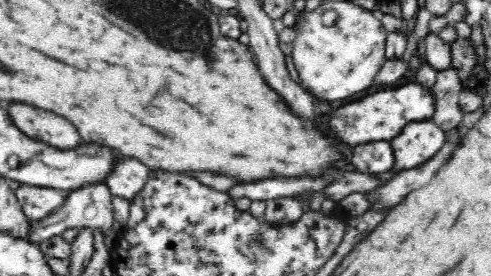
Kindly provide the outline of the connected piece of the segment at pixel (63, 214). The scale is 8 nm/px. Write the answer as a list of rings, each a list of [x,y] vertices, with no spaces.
[[[90,182],[82,188],[70,190],[66,193],[66,198],[62,201],[60,208],[56,208],[52,214],[44,216],[42,220],[30,221],[30,226],[27,226],[28,242],[38,246],[46,240],[54,238],[54,236],[62,236],[70,228],[91,229],[92,227],[102,227],[104,233],[106,233],[106,245],[111,248],[113,240],[118,236],[118,232],[112,228],[112,224],[114,224],[112,197],[112,192],[105,182]]]

